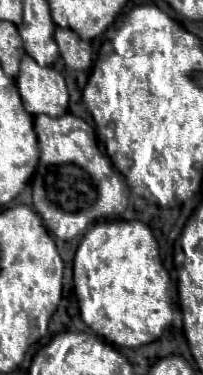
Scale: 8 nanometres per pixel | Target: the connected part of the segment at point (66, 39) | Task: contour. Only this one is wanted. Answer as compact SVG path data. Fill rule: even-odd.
M56 28L56 44L60 48L62 60L70 68L76 68L76 70L90 70L92 68L88 42L84 42L80 36L76 36L76 32Z

